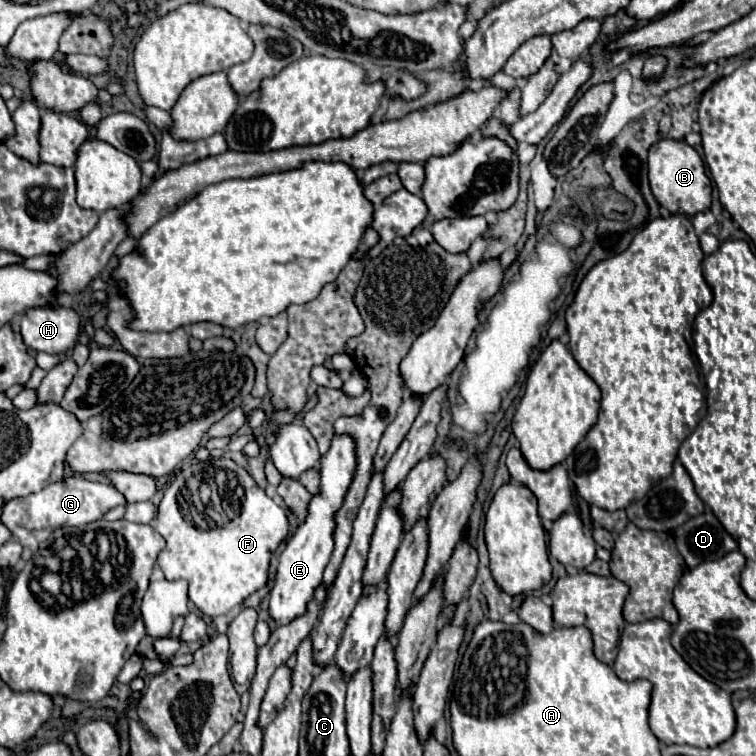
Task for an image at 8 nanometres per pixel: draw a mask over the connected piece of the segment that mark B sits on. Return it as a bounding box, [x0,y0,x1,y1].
[649,138,711,216]

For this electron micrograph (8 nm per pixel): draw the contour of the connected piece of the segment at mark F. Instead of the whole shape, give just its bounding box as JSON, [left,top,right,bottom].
[155,458,289,618]

